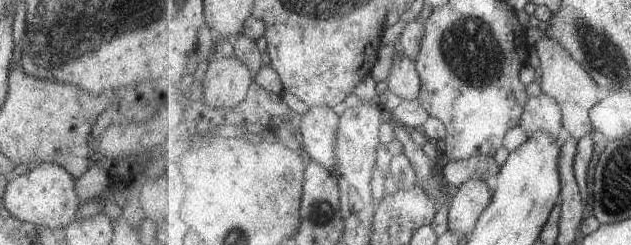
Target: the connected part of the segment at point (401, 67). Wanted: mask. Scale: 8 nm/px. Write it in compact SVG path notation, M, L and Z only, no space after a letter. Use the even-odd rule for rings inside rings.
M397 47L391 51L389 58L393 62L387 80L389 91L407 101L418 100L423 80L416 63L403 55Z

